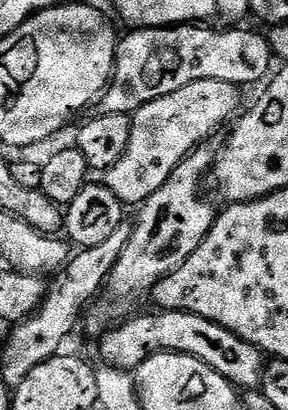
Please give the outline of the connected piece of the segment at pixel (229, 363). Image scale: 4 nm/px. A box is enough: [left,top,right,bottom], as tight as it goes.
[100,311,267,390]

